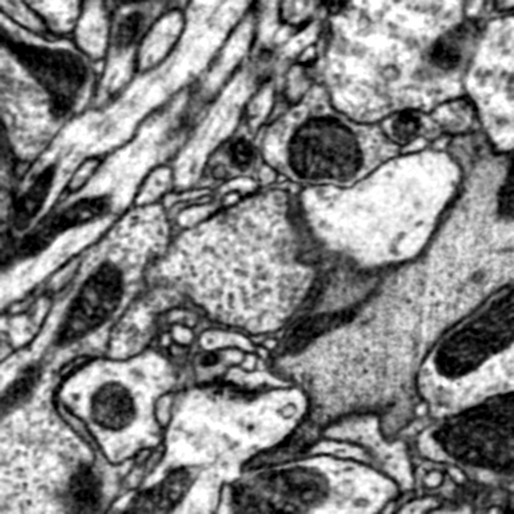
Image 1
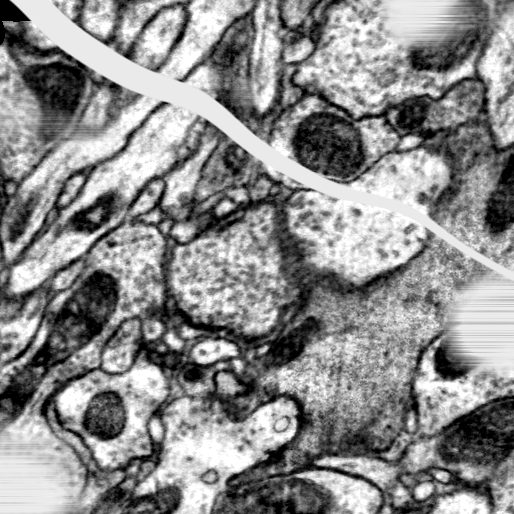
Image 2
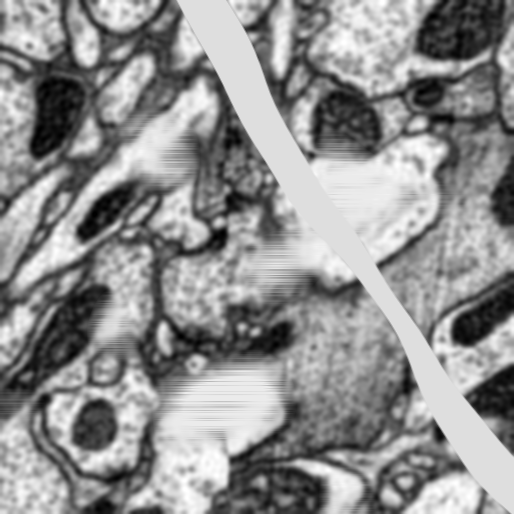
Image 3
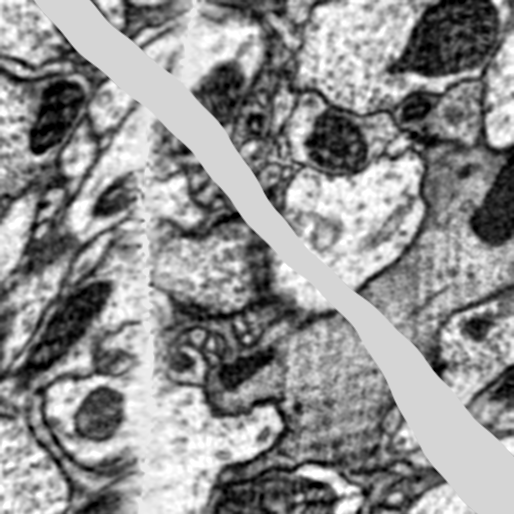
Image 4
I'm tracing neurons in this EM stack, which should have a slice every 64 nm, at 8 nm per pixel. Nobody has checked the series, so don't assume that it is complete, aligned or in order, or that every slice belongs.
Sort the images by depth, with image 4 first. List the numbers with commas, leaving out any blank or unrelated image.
4, 3, 2, 1

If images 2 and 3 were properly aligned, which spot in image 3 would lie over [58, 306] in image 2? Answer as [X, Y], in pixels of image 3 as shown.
[49, 321]

